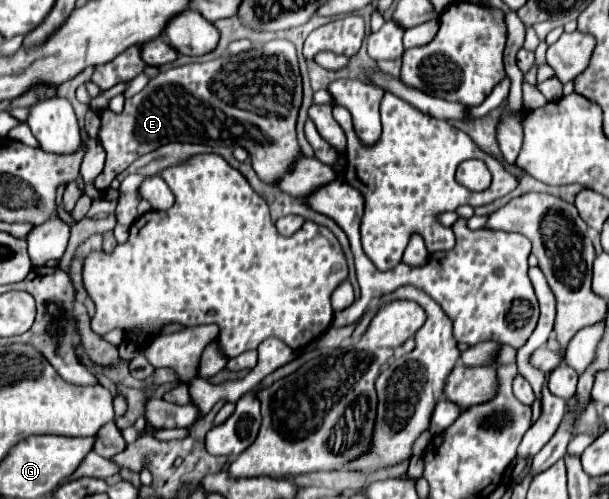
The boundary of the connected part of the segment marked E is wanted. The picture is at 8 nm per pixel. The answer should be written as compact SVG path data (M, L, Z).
M272 42L272 50L248 50L232 56L232 64L248 64L248 66L216 66L216 60L210 62L194 62L178 68L170 68L160 72L156 78L150 78L146 88L132 98L126 98L126 106L120 114L112 110L100 112L100 132L98 140L106 150L104 170L94 178L96 190L106 190L114 176L124 172L136 158L148 154L170 142L194 142L206 146L228 146L230 140L236 146L242 146L252 160L252 168L260 180L276 186L276 182L288 172L294 160L300 158L298 142L296 142L296 116L302 102L302 78L298 72L296 48L294 44L276 44Z

